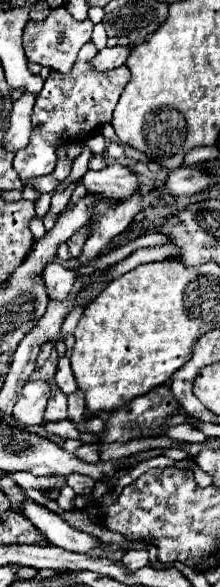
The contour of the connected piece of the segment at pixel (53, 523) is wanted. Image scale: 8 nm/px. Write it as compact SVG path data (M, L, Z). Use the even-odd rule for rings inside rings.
M26 500L26 504L22 504L22 514L50 540L50 544L58 548L64 548L68 552L82 552L90 556L104 556L116 562L121 561L124 556L122 550L106 552L96 538L72 528L60 514L48 510L42 504Z

